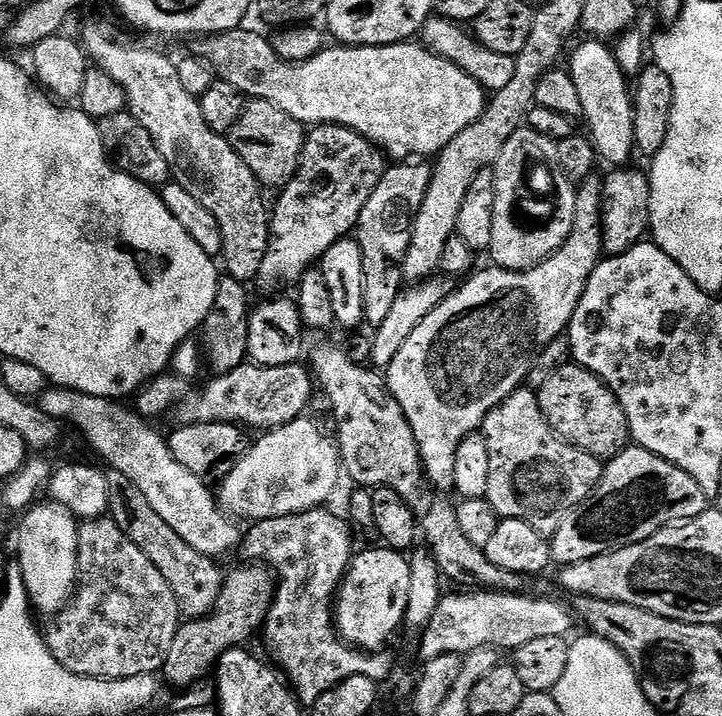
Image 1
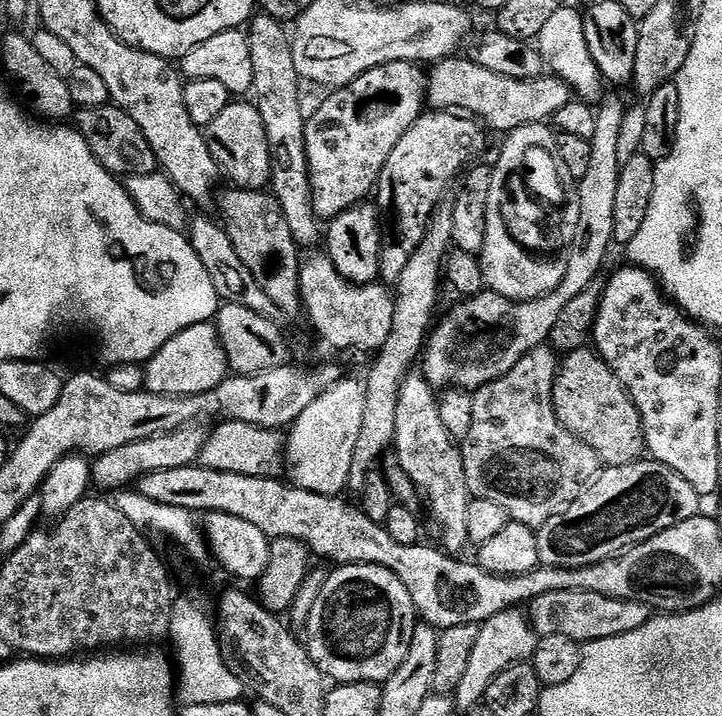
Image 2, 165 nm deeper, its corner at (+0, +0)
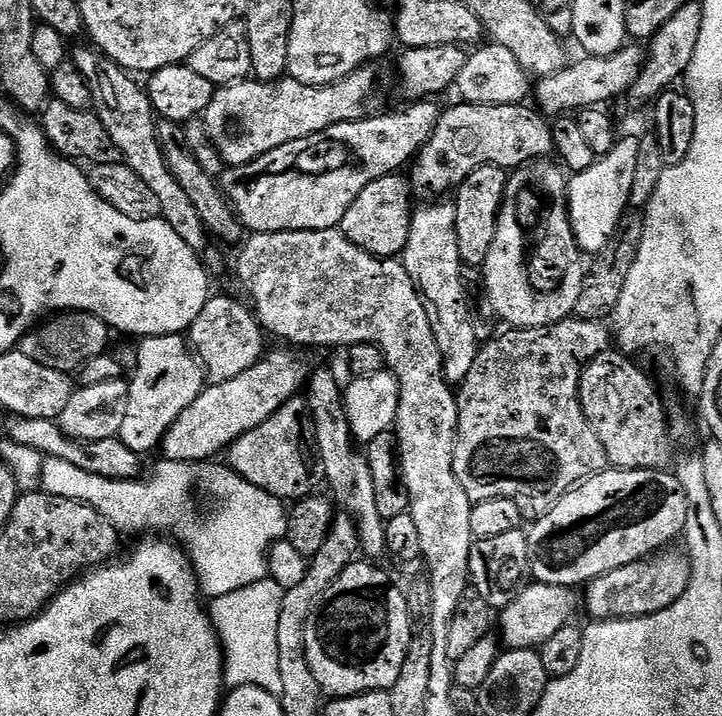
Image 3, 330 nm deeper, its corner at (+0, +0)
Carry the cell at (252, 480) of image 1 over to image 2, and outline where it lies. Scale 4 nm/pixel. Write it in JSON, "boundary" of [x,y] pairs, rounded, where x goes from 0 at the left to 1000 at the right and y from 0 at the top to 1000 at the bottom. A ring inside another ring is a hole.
{"boundary":[[[474,528],[467,536],[450,542],[447,550],[424,573],[418,573],[416,582],[402,595],[396,609],[396,659],[398,669],[418,684],[438,691],[470,694],[482,682],[485,668],[485,645],[490,645],[490,623],[496,623],[496,606],[501,606],[501,584],[507,584],[507,550],[500,532]]]}

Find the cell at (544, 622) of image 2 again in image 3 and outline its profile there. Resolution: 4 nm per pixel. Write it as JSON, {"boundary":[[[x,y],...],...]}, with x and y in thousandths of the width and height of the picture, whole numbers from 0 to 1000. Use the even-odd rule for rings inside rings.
{"boundary":[[[909,774],[877,788],[856,791],[856,796],[845,796],[845,802],[823,807],[807,823],[807,852],[810,849],[820,859],[821,867],[877,866],[911,858],[934,846],[934,841],[939,841],[939,835],[945,835],[945,830],[953,823],[958,791],[946,775],[920,775],[925,774]]]}

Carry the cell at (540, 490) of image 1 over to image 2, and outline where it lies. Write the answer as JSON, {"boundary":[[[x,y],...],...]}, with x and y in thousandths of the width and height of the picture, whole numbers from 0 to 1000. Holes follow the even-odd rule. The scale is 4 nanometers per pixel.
{"boundary":[[[763,485],[734,489],[706,522],[663,542],[654,553],[657,589],[640,616],[645,679],[654,696],[684,701],[701,712],[705,728],[747,739],[762,723],[783,715],[831,666],[828,634],[776,594],[765,571],[765,546],[770,531],[773,497]]]}

